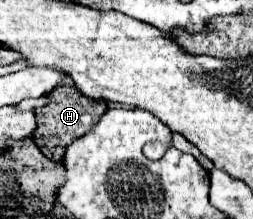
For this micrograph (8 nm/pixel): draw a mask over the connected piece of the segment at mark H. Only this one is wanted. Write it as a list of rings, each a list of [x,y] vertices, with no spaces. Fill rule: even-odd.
[[[58,85],[52,91],[50,99],[52,99],[50,105],[36,109],[36,123],[38,125],[32,133],[32,139],[46,157],[50,157],[52,161],[62,161],[64,153],[66,153],[66,147],[74,139],[88,133],[88,129],[92,129],[92,125],[96,125],[96,121],[108,111],[108,107],[106,107],[104,101],[88,99],[76,87],[68,87],[68,85]]]

